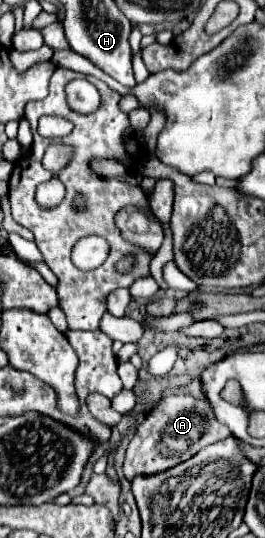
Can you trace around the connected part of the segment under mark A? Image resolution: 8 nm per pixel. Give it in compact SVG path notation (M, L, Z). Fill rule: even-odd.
M166 396L160 398L156 402L152 402L152 406L146 412L144 422L140 422L136 426L136 434L128 444L126 450L126 458L124 458L124 478L128 482L132 482L136 476L150 476L150 474L160 474L160 470L170 470L170 466L178 466L182 462L186 462L188 458L192 458L194 454L198 454L202 448L222 440L230 436L230 430L226 426L222 426L212 412L212 406L206 398L194 398L194 396Z

